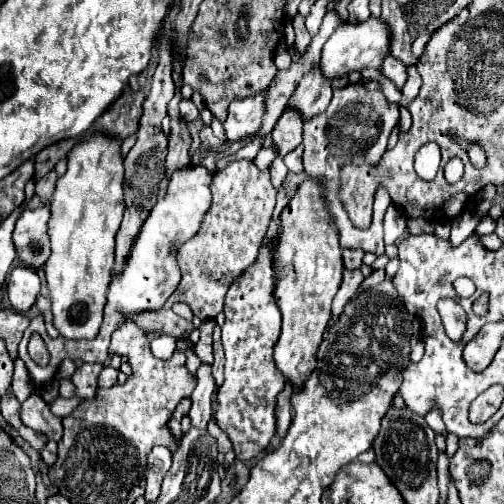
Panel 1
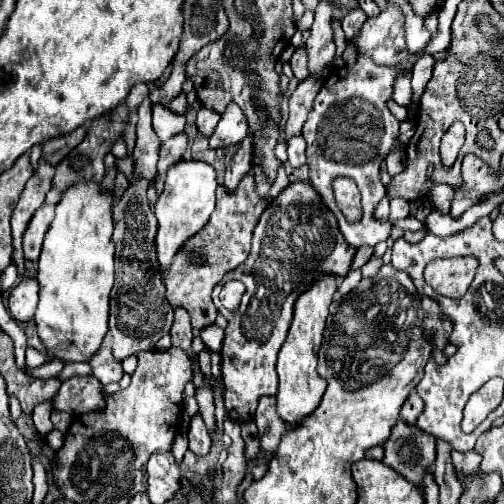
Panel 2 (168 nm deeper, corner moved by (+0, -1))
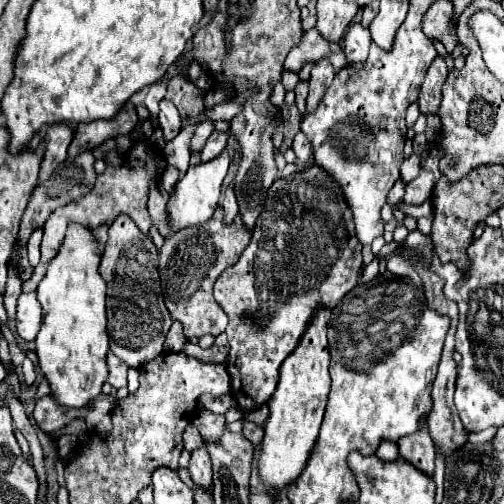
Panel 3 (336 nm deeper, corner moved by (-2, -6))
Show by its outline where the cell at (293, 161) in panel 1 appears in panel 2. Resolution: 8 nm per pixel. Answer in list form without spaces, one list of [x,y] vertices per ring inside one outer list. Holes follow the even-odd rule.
[[[295,135],[287,141],[287,153],[289,153],[289,163],[291,167],[301,167],[305,163],[305,139],[301,135]]]

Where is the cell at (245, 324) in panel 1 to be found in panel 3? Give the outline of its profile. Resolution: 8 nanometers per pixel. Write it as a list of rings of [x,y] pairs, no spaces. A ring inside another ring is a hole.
[[[313,166],[309,168],[307,172],[303,174],[291,174],[287,178],[281,178],[277,180],[269,192],[267,192],[267,200],[265,200],[265,206],[263,206],[263,212],[259,214],[255,226],[261,226],[261,228],[255,228],[253,230],[253,238],[251,238],[251,244],[247,246],[247,250],[243,250],[239,262],[231,268],[227,268],[219,280],[215,282],[215,300],[217,304],[225,310],[225,314],[231,318],[225,334],[229,338],[229,358],[227,358],[227,372],[231,376],[231,394],[237,394],[237,402],[241,406],[243,412],[249,412],[251,408],[257,408],[261,406],[263,402],[267,402],[267,398],[273,396],[275,388],[277,388],[277,382],[279,382],[279,366],[281,362],[291,354],[291,350],[295,350],[307,322],[311,320],[311,314],[319,308],[319,306],[327,306],[327,308],[333,308],[341,302],[341,298],[357,284],[357,274],[361,272],[363,268],[363,262],[361,262],[361,242],[355,238],[355,226],[351,224],[351,210],[347,208],[347,204],[343,202],[343,194],[339,194],[339,186],[335,186],[335,182],[331,182],[329,174],[325,174],[323,170],[319,170],[319,166]]]

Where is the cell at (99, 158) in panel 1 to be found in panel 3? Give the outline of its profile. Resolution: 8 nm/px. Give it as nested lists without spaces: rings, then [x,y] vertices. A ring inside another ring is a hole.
[[[71,222],[57,256],[49,262],[47,274],[37,288],[43,324],[35,338],[35,354],[51,384],[51,394],[69,408],[87,406],[101,394],[101,386],[107,378],[107,282],[99,274],[99,264],[101,252],[93,228]]]

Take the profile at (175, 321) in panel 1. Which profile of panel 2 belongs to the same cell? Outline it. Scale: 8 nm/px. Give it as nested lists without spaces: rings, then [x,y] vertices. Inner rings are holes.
[[[145,99],[137,109],[137,145],[133,151],[135,179],[113,207],[115,285],[111,291],[109,333],[113,335],[113,355],[117,361],[123,361],[129,355],[137,355],[143,349],[155,349],[157,341],[167,335],[173,325],[173,307],[165,297],[165,285],[161,281],[161,269],[157,265],[157,219],[145,197],[147,187],[151,187],[151,179],[157,175],[157,153],[161,145],[159,137],[151,127],[151,107],[153,103]]]

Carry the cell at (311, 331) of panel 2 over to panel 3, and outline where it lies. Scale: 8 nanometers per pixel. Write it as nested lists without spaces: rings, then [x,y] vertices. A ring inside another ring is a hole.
[[[327,308],[315,310],[305,334],[297,348],[285,358],[279,370],[279,384],[269,404],[269,420],[265,424],[265,436],[261,442],[259,476],[269,492],[285,488],[301,472],[309,458],[309,452],[317,440],[323,420],[327,394],[331,386],[329,378],[329,344],[327,344]]]

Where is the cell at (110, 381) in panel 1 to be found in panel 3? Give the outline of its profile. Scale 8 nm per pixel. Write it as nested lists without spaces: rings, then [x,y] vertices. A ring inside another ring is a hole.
[[[107,354],[107,366],[109,366],[109,376],[107,376],[107,382],[113,386],[113,388],[123,388],[127,386],[127,364],[125,362],[119,362],[117,356],[113,354]]]

